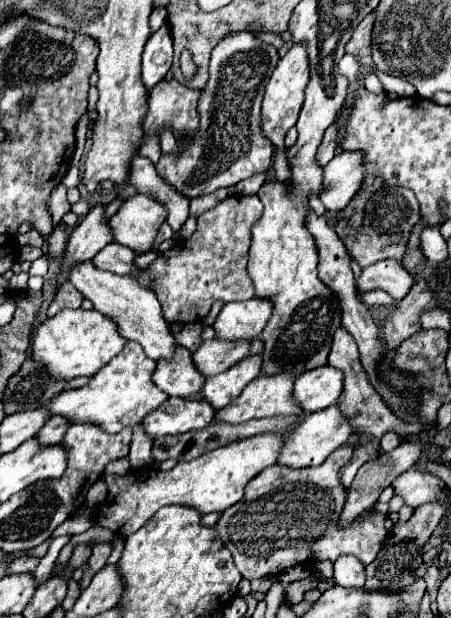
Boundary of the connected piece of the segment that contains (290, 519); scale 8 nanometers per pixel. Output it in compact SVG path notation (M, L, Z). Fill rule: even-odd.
M341 446L321 466L289 470L287 466L269 466L257 474L247 486L245 508L229 508L217 522L217 532L223 544L233 554L235 566L243 578L255 580L263 576L279 576L283 568L297 566L315 554L317 560L337 560L343 554L357 556L363 564L371 564L387 540L385 516L367 514L347 528L337 528L337 518L343 510L347 494L337 482L339 470L351 458L353 446Z

